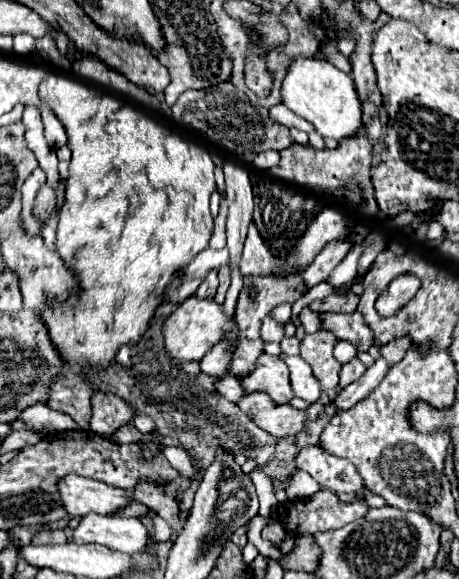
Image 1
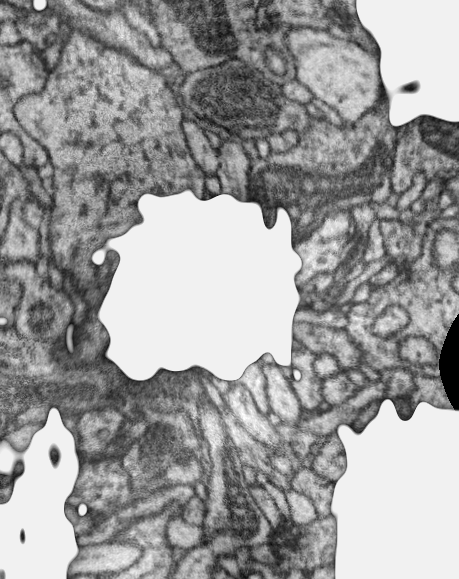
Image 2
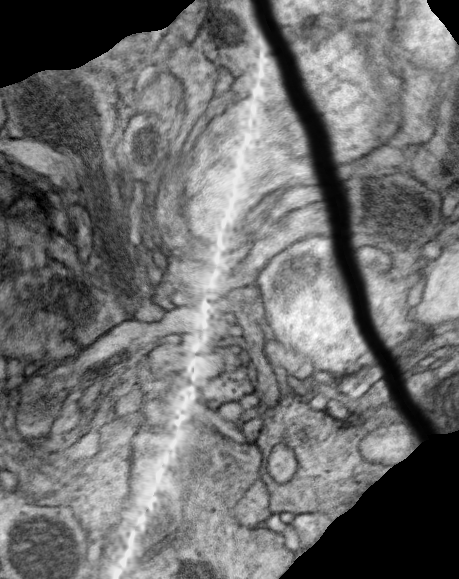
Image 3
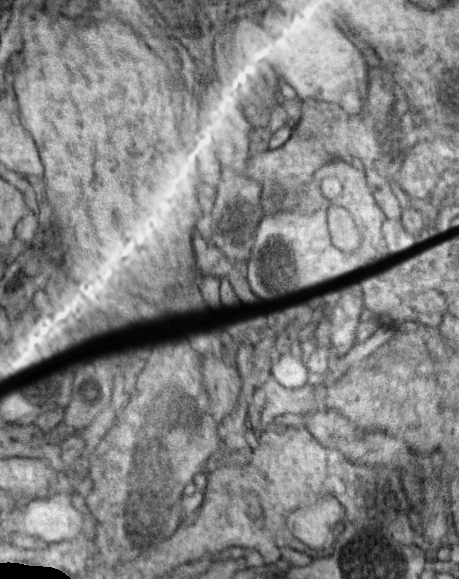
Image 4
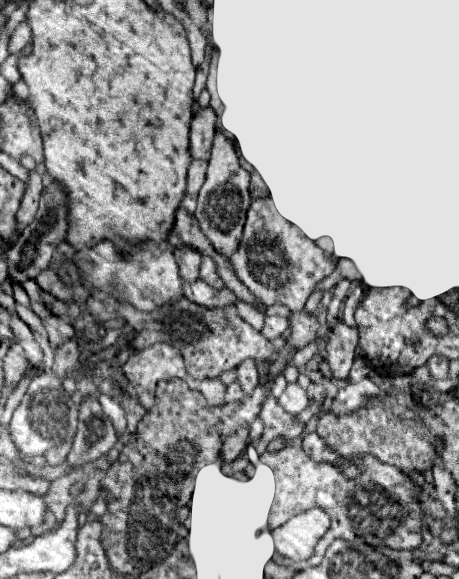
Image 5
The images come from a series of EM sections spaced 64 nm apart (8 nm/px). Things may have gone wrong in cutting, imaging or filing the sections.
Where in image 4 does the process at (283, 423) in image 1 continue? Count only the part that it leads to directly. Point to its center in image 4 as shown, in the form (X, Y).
(246, 352)

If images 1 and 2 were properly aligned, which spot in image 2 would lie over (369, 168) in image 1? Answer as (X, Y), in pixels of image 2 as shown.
(388, 148)

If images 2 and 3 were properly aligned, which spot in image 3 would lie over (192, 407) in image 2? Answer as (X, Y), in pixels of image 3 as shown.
(121, 325)

